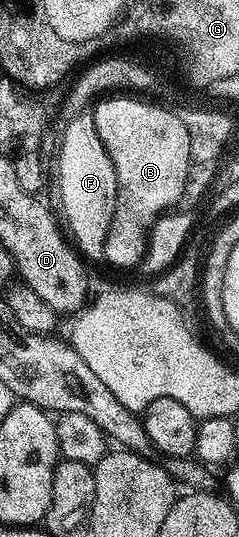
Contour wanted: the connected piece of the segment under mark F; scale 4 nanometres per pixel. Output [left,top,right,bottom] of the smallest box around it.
[59,111,119,262]

